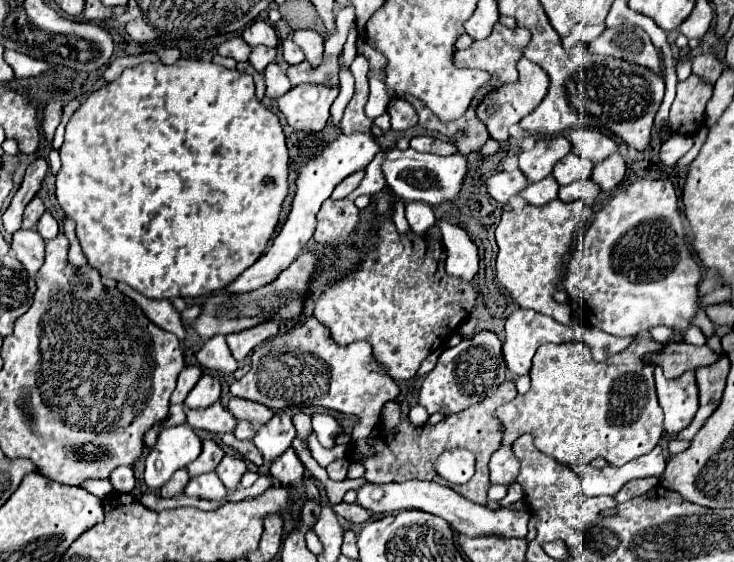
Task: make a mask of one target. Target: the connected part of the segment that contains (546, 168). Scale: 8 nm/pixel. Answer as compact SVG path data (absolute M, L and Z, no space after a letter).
M563 135L537 139L531 151L519 153L519 169L529 181L541 181L551 175L555 163L567 153L571 153L571 143Z

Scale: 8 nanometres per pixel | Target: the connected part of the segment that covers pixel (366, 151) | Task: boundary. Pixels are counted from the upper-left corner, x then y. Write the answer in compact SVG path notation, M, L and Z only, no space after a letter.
M355 133L355 135L339 135L333 143L329 143L321 151L321 155L317 159L311 159L301 169L301 173L297 177L297 193L295 193L295 199L291 203L291 213L289 213L285 225L281 227L279 235L273 239L271 249L257 263L253 263L247 271L243 271L237 281L227 285L225 291L227 293L249 293L249 291L255 291L255 289L271 283L273 279L277 279L277 275L297 259L297 255L305 249L307 241L313 237L315 215L317 215L321 203L327 197L331 197L335 185L341 183L353 171L365 169L371 163L371 159L375 157L375 153L379 153L379 151L381 151L381 147L371 137L367 137L363 133Z

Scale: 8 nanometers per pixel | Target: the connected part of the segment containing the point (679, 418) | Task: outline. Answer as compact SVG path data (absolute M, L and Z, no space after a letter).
M655 367L655 383L659 405L665 411L665 431L675 435L689 425L699 407L695 371L687 371L677 379L665 379L661 367Z

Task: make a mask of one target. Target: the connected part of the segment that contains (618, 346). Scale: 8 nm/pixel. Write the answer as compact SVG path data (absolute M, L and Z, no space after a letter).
M583 325L577 331L577 339L585 341L591 347L595 361L605 361L611 355L627 349L635 341L635 337L615 337L609 333L603 335L603 333L599 333L597 327L591 327L591 325Z

